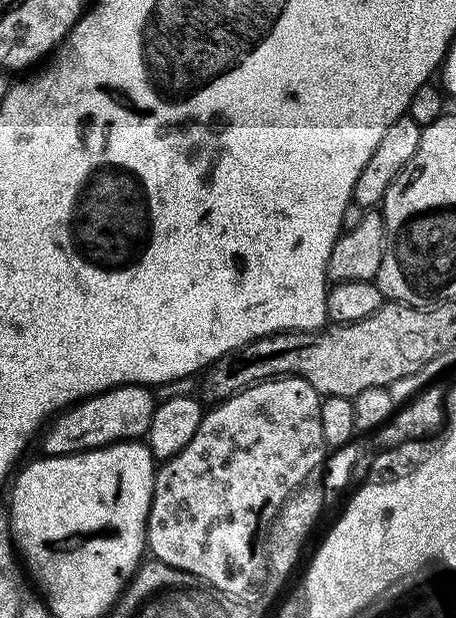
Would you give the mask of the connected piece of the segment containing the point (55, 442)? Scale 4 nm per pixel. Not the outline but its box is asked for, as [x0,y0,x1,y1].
[39,384,157,456]

